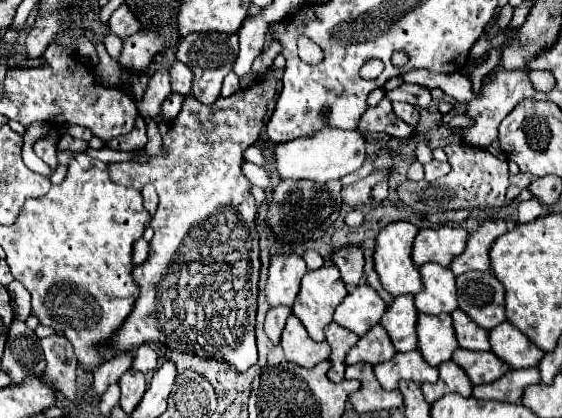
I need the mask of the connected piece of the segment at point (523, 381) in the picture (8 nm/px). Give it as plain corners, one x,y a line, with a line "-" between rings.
524,368
524,370
508,370
502,378
490,384
474,386
472,396
480,400
500,400
500,402
518,402
522,398
524,388
540,384
538,368

